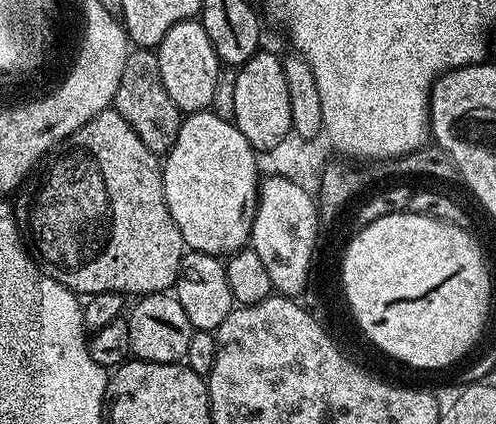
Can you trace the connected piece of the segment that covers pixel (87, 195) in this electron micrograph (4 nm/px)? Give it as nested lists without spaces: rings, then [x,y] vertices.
[[[106,110],[95,114],[95,118],[88,120],[83,127],[75,130],[63,141],[60,152],[61,157],[50,166],[49,173],[46,174],[45,181],[42,182],[41,189],[38,190],[37,197],[33,200],[33,209],[29,212],[29,232],[27,228],[27,236],[31,241],[31,248],[36,259],[44,265],[49,275],[78,294],[95,292],[168,293],[176,285],[177,275],[181,269],[181,259],[185,256],[187,249],[183,238],[179,234],[179,226],[175,226],[175,218],[171,218],[171,210],[165,201],[165,187],[161,177],[162,161],[151,150],[147,150],[147,146],[143,146],[143,138],[139,138],[139,134],[135,134],[135,130],[116,110]]]

